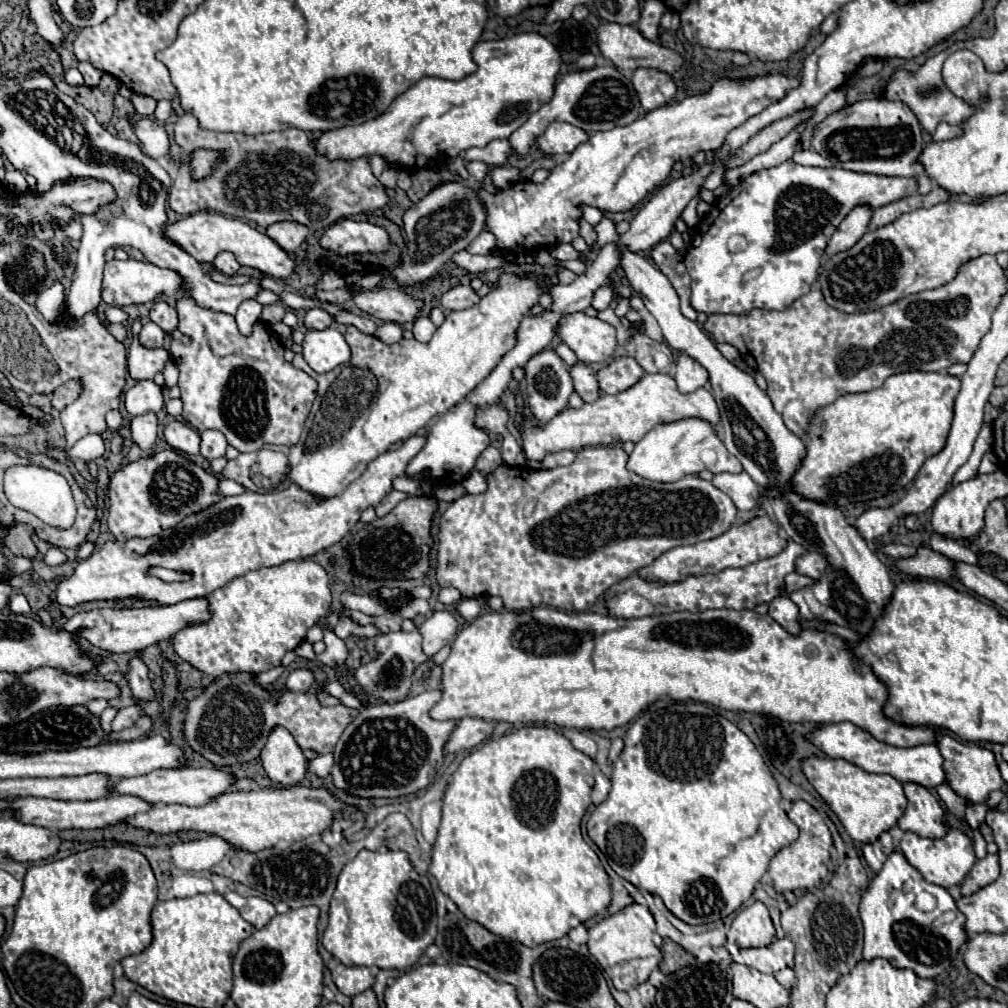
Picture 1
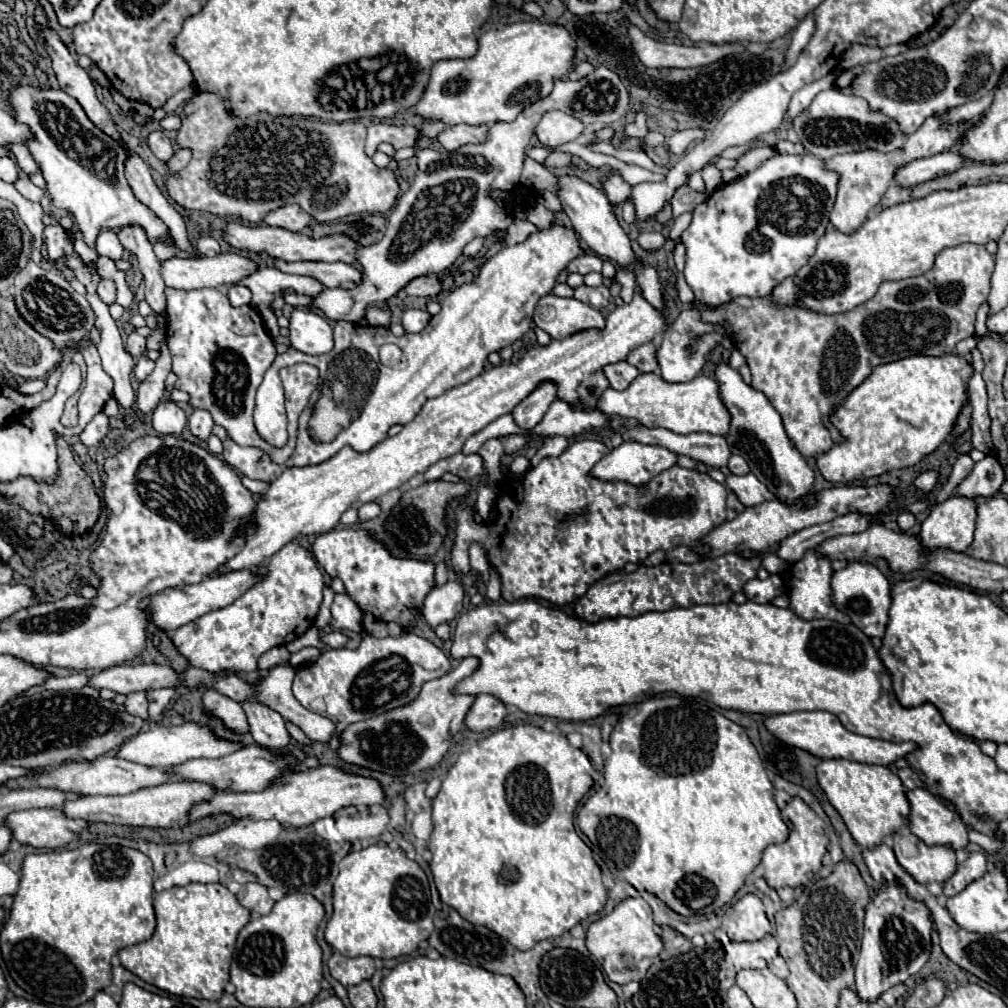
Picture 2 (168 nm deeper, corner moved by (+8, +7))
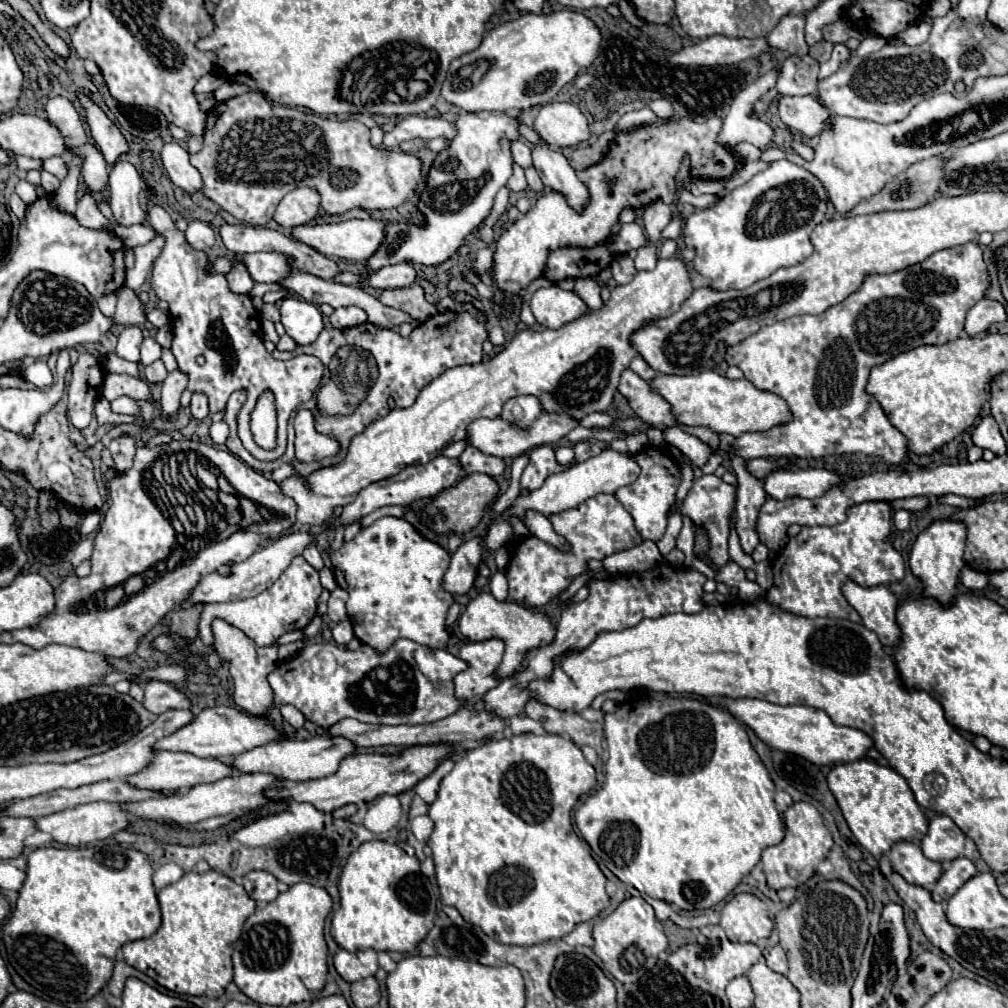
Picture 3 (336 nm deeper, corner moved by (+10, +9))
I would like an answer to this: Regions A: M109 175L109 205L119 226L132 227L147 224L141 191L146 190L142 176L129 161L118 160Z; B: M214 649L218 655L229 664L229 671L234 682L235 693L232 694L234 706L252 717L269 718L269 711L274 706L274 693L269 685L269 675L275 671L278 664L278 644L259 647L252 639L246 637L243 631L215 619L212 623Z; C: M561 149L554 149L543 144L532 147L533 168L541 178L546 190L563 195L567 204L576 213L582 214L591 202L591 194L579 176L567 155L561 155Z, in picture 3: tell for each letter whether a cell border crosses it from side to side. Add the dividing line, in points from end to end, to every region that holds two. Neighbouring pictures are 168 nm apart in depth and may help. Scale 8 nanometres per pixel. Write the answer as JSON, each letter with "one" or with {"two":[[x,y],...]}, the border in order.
{"A":"one","B":"one","C":"one"}

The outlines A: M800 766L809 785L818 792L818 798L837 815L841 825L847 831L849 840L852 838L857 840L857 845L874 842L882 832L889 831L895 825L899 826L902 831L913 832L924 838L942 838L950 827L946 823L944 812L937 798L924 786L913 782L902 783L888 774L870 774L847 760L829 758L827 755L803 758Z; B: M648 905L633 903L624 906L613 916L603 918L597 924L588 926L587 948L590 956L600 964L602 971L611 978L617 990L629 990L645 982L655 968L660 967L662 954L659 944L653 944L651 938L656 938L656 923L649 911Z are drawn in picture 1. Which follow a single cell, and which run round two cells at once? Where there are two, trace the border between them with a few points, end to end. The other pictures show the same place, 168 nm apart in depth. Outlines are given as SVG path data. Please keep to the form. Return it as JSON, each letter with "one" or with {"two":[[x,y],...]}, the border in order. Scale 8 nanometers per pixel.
{"A":{"two":[[902,783],[906,805],[896,824]]},"B":"one"}

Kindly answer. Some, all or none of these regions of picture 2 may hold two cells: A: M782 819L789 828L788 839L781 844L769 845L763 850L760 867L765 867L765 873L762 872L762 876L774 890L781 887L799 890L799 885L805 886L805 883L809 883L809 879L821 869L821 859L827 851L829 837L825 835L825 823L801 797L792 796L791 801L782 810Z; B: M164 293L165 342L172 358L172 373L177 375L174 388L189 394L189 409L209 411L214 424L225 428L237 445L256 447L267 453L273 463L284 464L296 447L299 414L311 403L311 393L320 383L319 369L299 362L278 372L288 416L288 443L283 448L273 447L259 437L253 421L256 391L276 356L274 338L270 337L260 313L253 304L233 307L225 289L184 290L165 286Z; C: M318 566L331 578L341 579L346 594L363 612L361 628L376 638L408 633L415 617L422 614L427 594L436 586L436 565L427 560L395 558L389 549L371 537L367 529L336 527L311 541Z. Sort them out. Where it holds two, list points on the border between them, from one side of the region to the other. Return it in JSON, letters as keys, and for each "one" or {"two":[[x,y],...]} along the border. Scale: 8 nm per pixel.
{"A":"one","B":"one","C":"one"}

